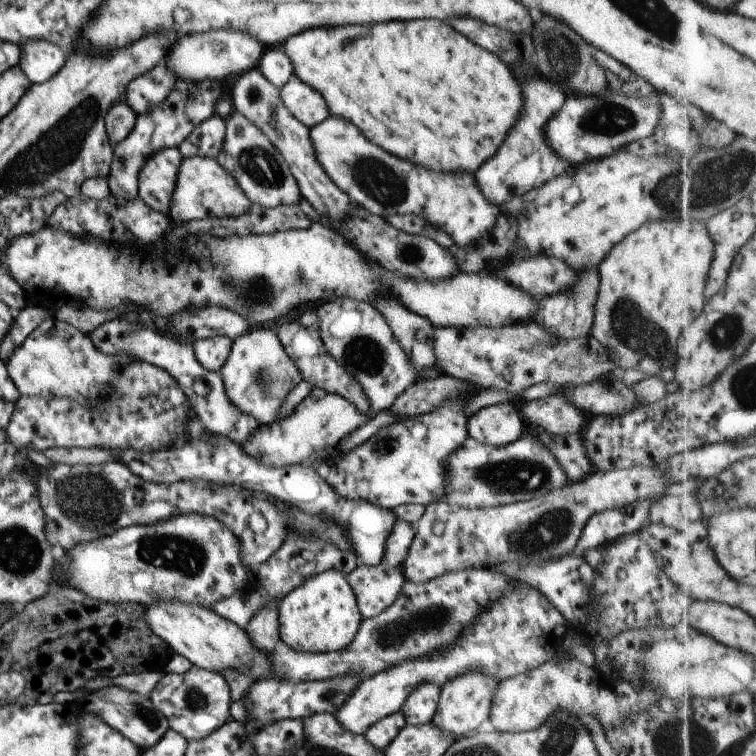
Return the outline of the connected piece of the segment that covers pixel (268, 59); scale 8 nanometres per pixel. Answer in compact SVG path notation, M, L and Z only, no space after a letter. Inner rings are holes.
M270 47L263 51L260 57L258 68L262 74L279 90L286 86L286 82L293 75L292 64L290 58L286 56L284 50L278 47Z

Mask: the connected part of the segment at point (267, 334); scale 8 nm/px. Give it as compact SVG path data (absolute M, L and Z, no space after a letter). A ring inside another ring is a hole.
M265 326L250 328L233 339L230 354L219 373L230 402L240 412L253 416L259 425L270 425L282 418L282 404L286 396L303 379L302 372L286 354L278 335Z

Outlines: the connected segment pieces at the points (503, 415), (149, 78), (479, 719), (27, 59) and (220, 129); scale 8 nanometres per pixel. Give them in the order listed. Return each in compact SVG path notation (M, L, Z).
M510 402L481 408L468 417L468 434L480 444L506 446L526 433L527 425Z
M164 62L158 63L148 72L128 83L126 104L136 116L146 116L156 110L172 92L176 77Z
M468 672L468 674L448 680L441 686L438 706L431 720L432 724L438 726L442 732L448 732L454 740L464 735L474 734L478 726L489 718L496 688L498 688L498 680L482 672Z
M28 40L21 45L19 67L35 84L49 81L64 65L67 53L51 40Z
M214 114L194 128L192 134L177 149L186 158L203 156L216 159L224 148L225 136L225 119Z

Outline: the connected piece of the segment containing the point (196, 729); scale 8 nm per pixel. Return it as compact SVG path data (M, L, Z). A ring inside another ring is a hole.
M196 666L185 673L165 673L149 697L154 706L166 716L169 728L187 741L202 740L218 730L228 720L233 701L228 682L222 674Z

